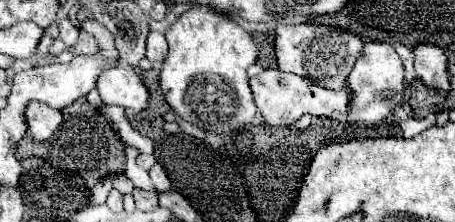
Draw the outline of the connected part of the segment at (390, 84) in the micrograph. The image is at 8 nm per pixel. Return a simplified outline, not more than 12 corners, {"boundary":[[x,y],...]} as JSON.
{"boundary":[[388,42],[362,48],[350,120],[384,122],[402,102],[404,66]]}

